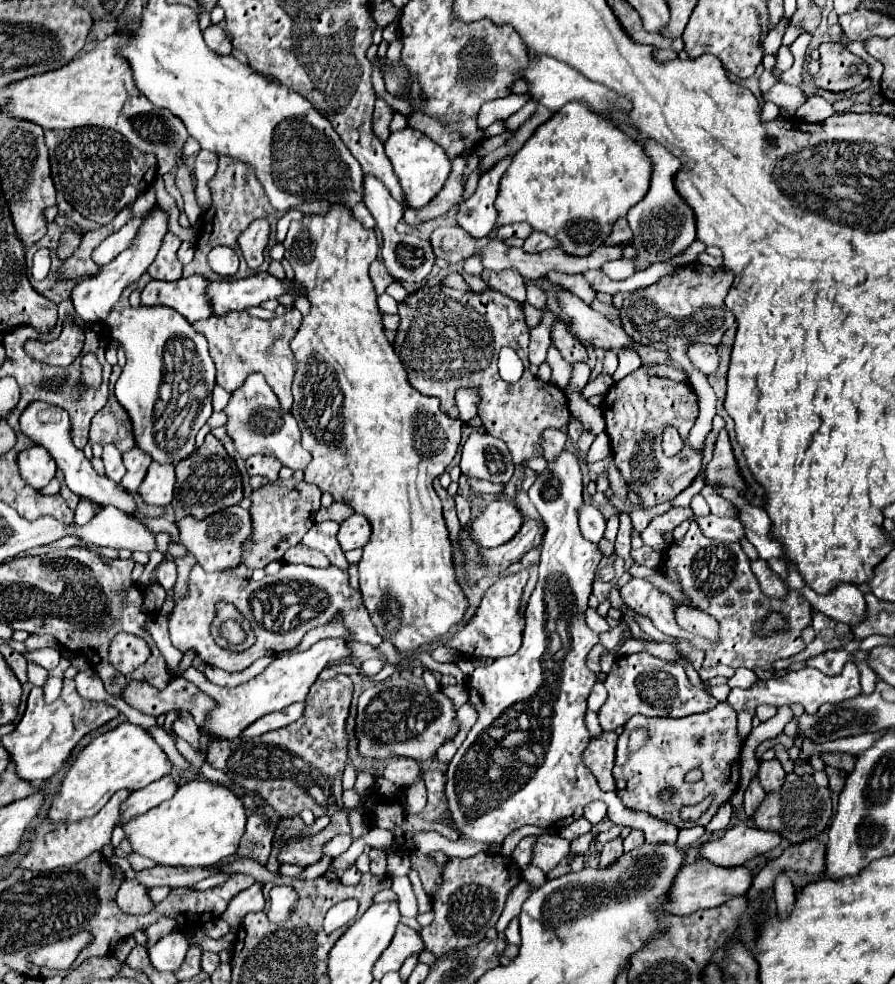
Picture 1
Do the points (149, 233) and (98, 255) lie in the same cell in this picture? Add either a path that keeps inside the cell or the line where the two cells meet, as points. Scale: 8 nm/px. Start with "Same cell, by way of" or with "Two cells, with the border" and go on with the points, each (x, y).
Two cells, with the border (100, 268), (113, 261), (119, 253), (126, 251), (135, 243), (140, 226), (143, 225), (144, 218), (147, 218), (148, 214)

